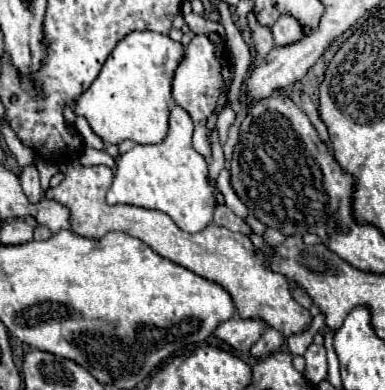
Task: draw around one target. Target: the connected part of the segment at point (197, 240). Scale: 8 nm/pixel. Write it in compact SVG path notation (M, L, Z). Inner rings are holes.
M65 162L61 164L65 172L65 180L49 188L45 196L69 208L69 230L85 236L85 238L103 238L111 230L125 232L149 244L157 254L177 262L195 274L221 284L233 298L237 312L241 318L261 318L271 328L279 330L285 338L293 334L301 334L309 330L311 314L299 302L293 300L289 290L289 280L279 274L271 272L265 254L253 246L253 242L239 232L231 232L223 226L209 224L205 230L197 234L189 234L181 230L167 214L157 210L145 210L137 206L109 206L105 202L105 194L113 180L113 170L107 166L81 166L79 162Z

